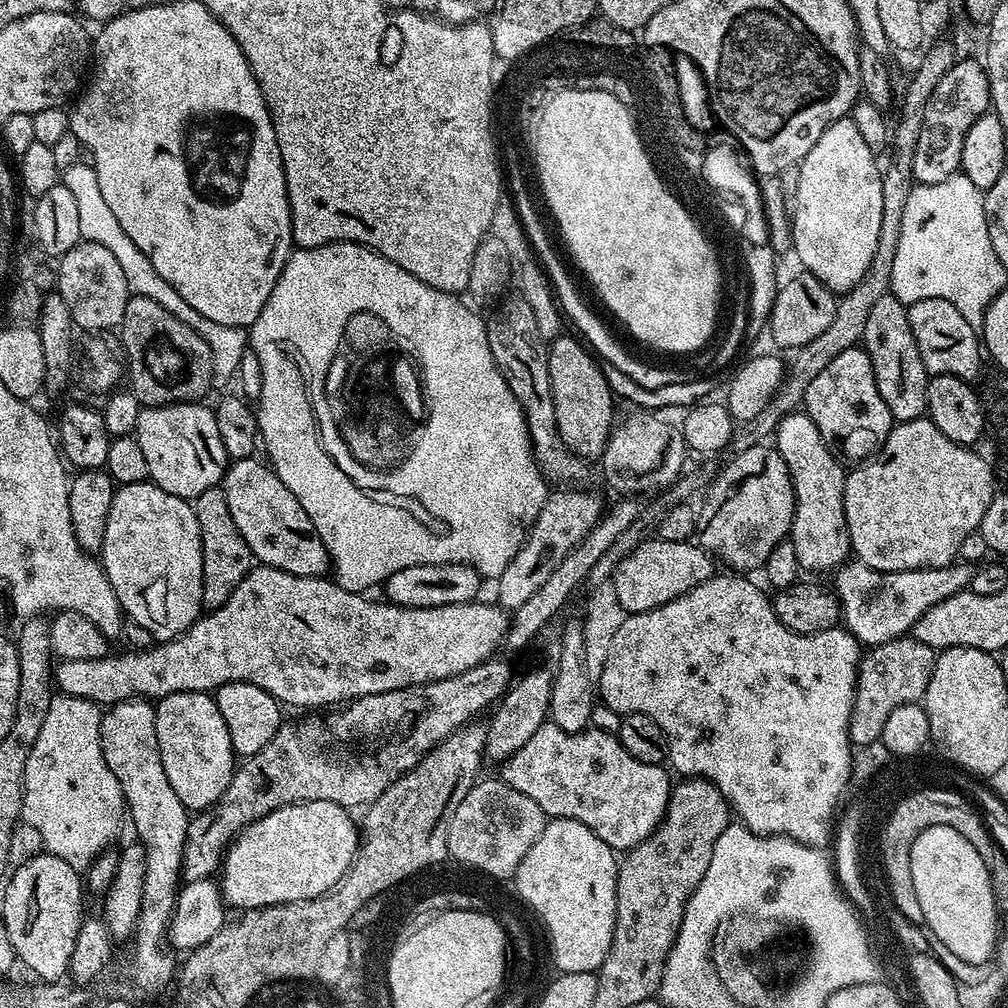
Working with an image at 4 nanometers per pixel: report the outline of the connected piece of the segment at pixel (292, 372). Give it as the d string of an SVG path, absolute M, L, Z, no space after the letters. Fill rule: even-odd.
M347 242L323 244L317 248L296 248L289 256L274 290L270 290L268 300L280 300L280 388L258 388L258 403L264 408L264 412L255 412L255 414L264 414L264 420L256 420L258 436L262 441L262 448L268 451L269 458L267 457L267 459L270 461L272 471L290 490L290 494L294 494L294 498L298 498L298 502L302 502L302 510L306 510L306 514L310 514L310 522L314 522L314 530L318 534L318 538L322 538L328 551L331 571L333 573L336 571L334 573L336 583L351 592L367 593L369 591L367 588L372 588L375 584L376 587L383 585L384 581L390 578L390 574L398 574L398 570L406 570L406 566L422 566L423 564L469 564L475 572L480 573L481 577L499 578L506 570L506 566L510 566L514 554L518 554L520 544L528 529L538 518L538 510L542 510L542 506L550 494L549 481L544 479L544 475L541 474L540 468L536 464L536 455L532 452L532 439L528 437L528 423L522 414L522 406L518 402L518 398L514 398L510 386L506 386L506 378L502 378L500 372L488 372L490 346L480 348L480 331L486 327L485 321L482 316L480 320L479 314L471 312L460 299L459 295L434 290L434 286L426 286L426 282L414 278L414 274L400 271L394 262L390 262L384 256L379 256L371 248ZM340 324L344 324L344 444L340 444L340 440L336 440L336 428L332 428L332 420L328 420L328 408L324 408L324 400L320 400L320 384L324 384L324 368L328 368L328 356L332 356L332 348L336 348L336 336L340 336ZM376 344L396 344L396 348L400 348L400 356L408 356L408 360L412 360L412 372L416 372L416 384L420 384L420 416L412 416L412 420L408 420L408 416L404 416L404 420L392 420L392 416L376 416L376 412L364 412L364 408L360 408L360 404L352 404L352 396L348 396L348 380L352 380L352 372L356 372L356 360L360 360L360 356L364 356L364 352L368 352L368 348L376 348ZM352 436L372 436L372 440L376 440L376 448L384 448L384 452L388 452L388 456L384 456L384 460L360 460L360 456L356 456L356 452L352 452Z

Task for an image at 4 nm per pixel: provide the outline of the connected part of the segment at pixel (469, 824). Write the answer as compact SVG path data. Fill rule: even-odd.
M481 779L462 798L454 818L450 818L448 835L448 855L454 861L468 868L477 868L488 876L515 877L522 858L538 842L546 817L542 806L531 798L526 798L514 786L504 783L503 779Z

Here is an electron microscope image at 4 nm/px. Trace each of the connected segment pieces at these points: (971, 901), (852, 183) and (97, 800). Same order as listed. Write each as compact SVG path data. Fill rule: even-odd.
M938 825L930 826L929 829L922 830L918 838L914 841L913 849L910 850L910 876L914 878L914 891L918 893L918 903L922 905L924 924L926 928L933 931L953 954L958 954L965 962L987 965L993 959L997 951L998 931L996 932L996 918L998 919L998 909L996 907L996 896L992 893L991 875L988 873L986 862L982 860L975 847L970 844L957 830L952 830L950 826Z
M851 118L835 120L814 142L810 154L800 161L798 174L798 210L792 215L792 246L794 256L800 259L799 267L818 278L830 291L843 294L857 287L874 259L878 230L882 219L882 168L878 156L870 152Z
M63 694L53 695L50 702L50 711L46 713L46 722L42 726L42 734L34 742L34 750L30 750L30 759L26 762L26 774L24 775L24 801L22 802L22 820L26 825L29 824L34 831L40 835L40 840L44 843L43 851L49 856L62 858L62 862L70 862L77 870L87 870L101 855L106 852L108 843L120 832L120 823L126 820L126 805L122 786L118 786L118 778L106 766L106 758L102 752L102 742L100 741L100 718L102 715L101 705L95 704L92 700L84 698L74 698Z

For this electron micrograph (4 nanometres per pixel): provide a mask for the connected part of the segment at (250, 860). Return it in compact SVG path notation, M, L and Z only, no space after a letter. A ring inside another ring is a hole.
M306 802L305 804L295 804L294 806L282 806L278 810L274 810L270 814L266 814L266 818L262 818L258 822L254 822L249 828L244 829L235 840L232 841L231 848L224 858L222 865L222 891L225 901L229 905L232 904L236 910L247 910L249 908L265 908L271 904L293 904L299 900L312 900L316 896L321 896L323 892L329 892L339 884L341 878L352 867L353 860L356 859L356 849L360 847L361 833L358 831L358 824L352 821L353 813L347 808L338 806L334 802Z

